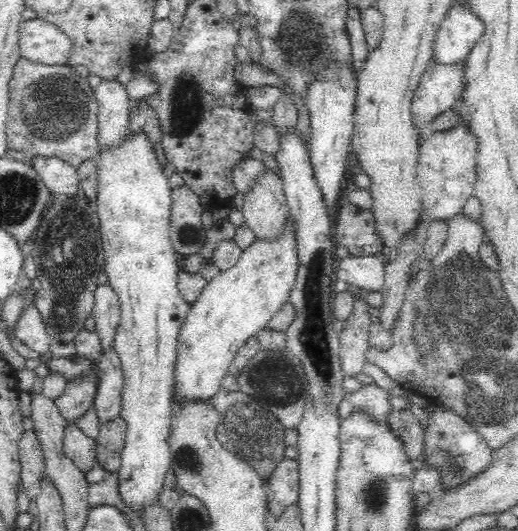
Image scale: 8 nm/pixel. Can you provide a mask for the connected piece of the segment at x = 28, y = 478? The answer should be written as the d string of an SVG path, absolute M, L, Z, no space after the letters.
M25 431L19 441L20 483L31 501L41 493L41 472L45 471L42 447L34 431Z

